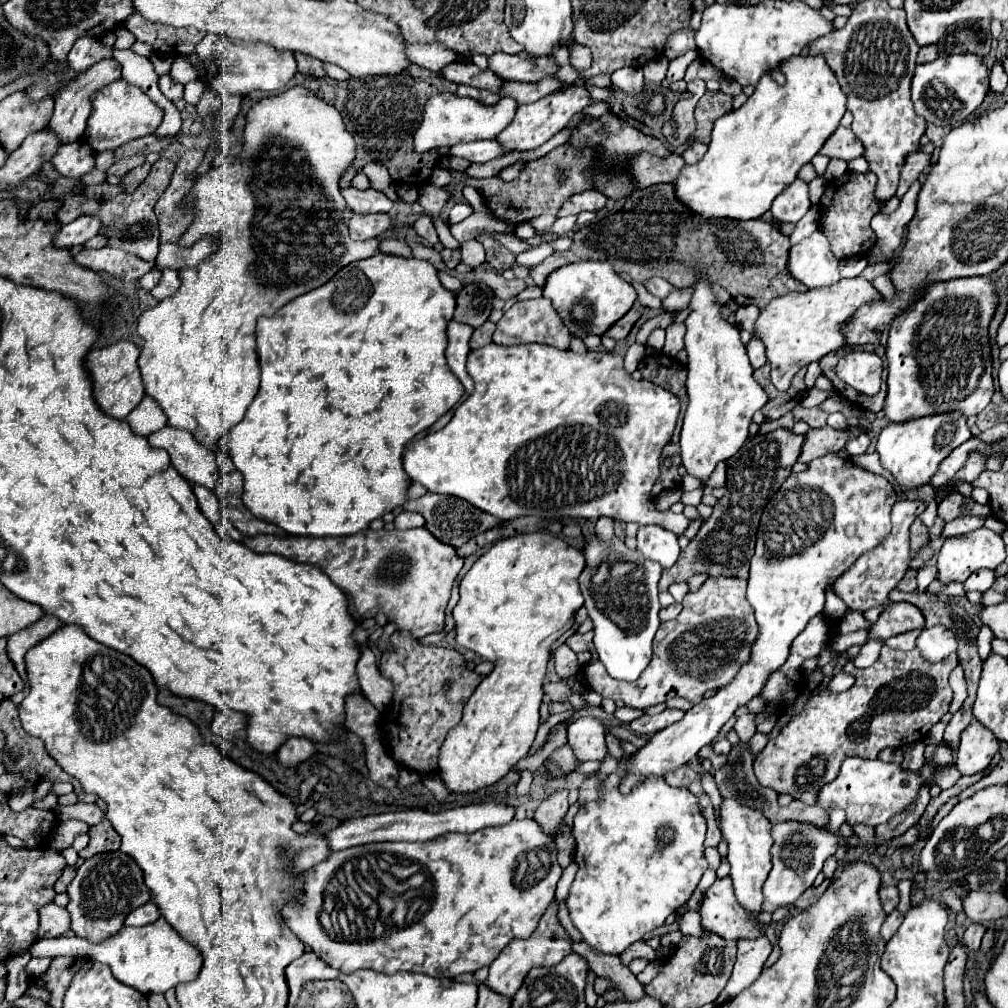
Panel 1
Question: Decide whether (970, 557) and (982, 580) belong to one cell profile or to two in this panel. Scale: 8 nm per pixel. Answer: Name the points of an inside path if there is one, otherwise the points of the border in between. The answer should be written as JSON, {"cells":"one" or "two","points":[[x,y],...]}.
{"cells":"two","points":[[963,583],[973,573],[976,573],[981,569],[989,568],[994,570]]}

